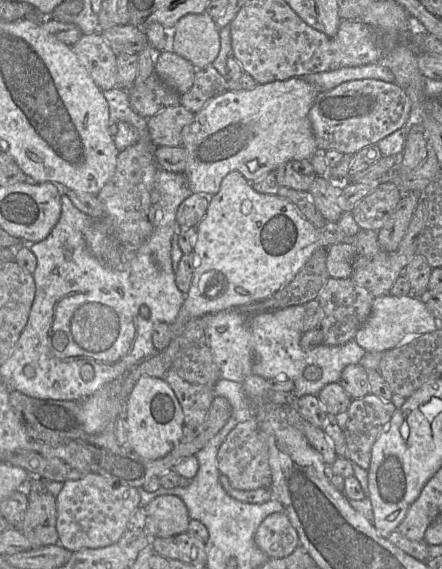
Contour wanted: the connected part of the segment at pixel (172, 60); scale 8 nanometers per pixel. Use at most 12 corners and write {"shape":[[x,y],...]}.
{"shape":[[174,51],[156,55],[155,73],[183,95],[196,68]]}

